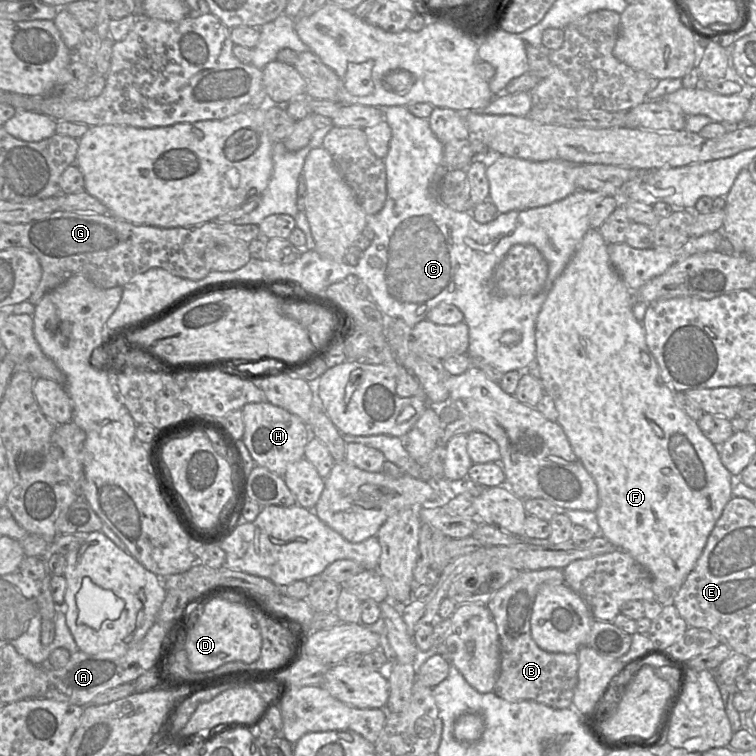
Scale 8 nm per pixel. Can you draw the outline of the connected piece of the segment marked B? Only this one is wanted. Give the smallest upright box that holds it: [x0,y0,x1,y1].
[486,569,578,709]

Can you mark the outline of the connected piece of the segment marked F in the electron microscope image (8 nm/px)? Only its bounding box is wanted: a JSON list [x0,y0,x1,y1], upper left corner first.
[535,228,734,596]

